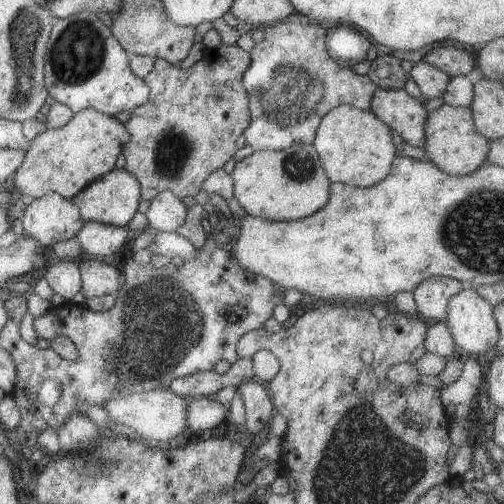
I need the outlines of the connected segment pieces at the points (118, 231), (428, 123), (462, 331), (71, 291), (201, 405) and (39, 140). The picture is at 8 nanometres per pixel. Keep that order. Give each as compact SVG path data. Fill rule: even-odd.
M85 221L75 238L81 245L83 257L99 258L111 256L125 242L127 226L114 227L97 221Z
M443 103L430 110L424 122L423 150L431 154L430 162L449 176L472 173L485 163L488 140L476 131L469 107L454 107Z
M463 287L461 292L449 297L444 322L449 329L454 345L459 346L463 352L474 357L477 357L477 354L487 352L495 345L499 338L499 331L492 315L492 308L473 288Z
M67 259L53 260L46 266L46 272L44 279L50 286L50 289L54 292L55 297L58 297L61 301L72 302L73 296L80 291L81 279L80 272L77 264Z
M205 397L187 399L185 424L190 433L210 430L219 422L229 421L227 413L217 401Z
M83 109L72 114L69 122L63 126L47 129L30 140L25 151L21 166L14 173L13 184L23 195L32 199L39 198L45 193L54 192L63 198L71 199L96 178L104 176L113 169L117 155L129 140L125 127L115 117L103 114L93 109Z

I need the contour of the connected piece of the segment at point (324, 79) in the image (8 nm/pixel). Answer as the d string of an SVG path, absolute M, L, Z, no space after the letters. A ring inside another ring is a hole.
M293 17L271 24L263 30L264 37L256 42L250 54L249 66L241 81L248 96L250 123L243 130L246 144L254 151L277 151L293 143L312 144L316 128L322 116L339 105L351 105L361 110L370 110L369 101L376 89L367 75L358 75L352 69L339 66L326 52L326 25L310 24Z

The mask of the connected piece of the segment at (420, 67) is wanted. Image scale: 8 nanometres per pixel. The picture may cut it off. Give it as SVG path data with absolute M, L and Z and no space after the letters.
M421 58L413 63L407 76L415 82L425 100L441 97L451 78L442 70L435 68Z

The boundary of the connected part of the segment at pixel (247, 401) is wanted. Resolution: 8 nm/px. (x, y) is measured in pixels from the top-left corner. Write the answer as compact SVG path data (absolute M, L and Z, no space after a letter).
M249 379L235 388L244 406L245 427L251 434L261 432L275 412L267 388L255 381Z

